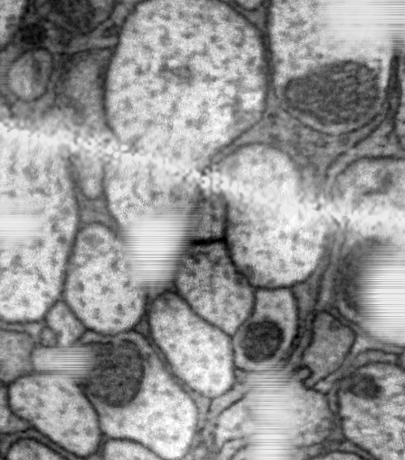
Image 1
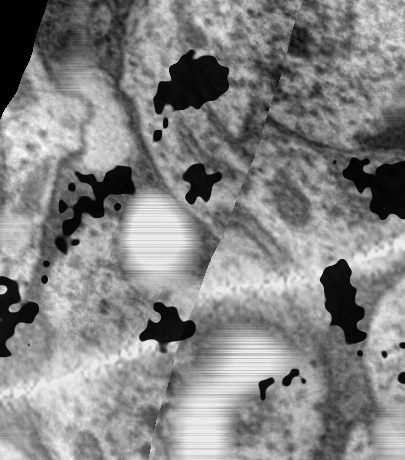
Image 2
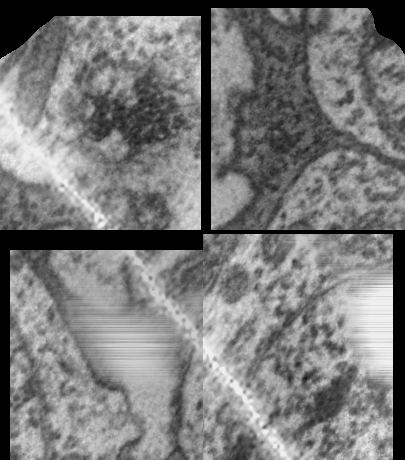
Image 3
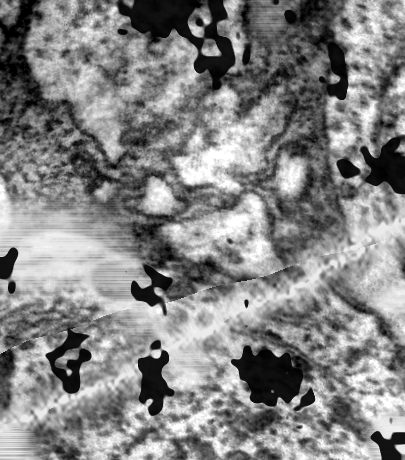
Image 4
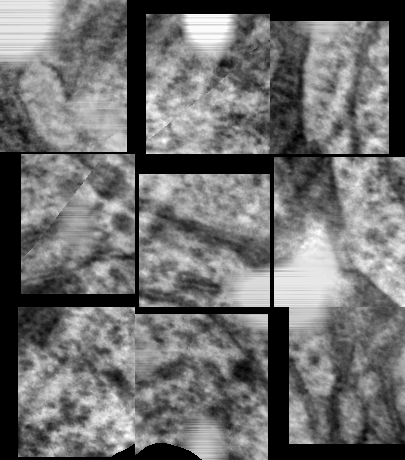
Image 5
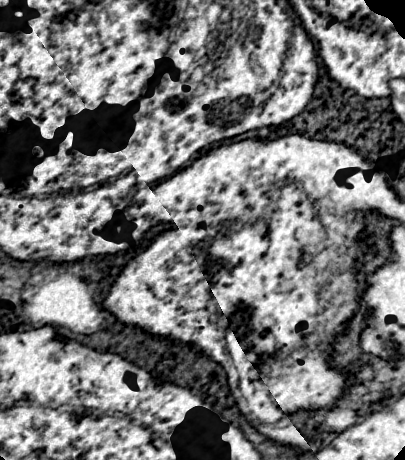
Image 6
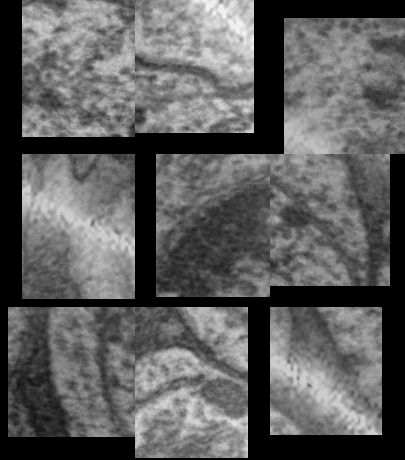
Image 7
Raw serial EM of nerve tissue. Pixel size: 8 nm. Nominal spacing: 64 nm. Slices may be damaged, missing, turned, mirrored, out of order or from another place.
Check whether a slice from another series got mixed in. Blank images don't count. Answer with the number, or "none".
1

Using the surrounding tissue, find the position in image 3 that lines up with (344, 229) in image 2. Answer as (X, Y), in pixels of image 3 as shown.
(341, 211)

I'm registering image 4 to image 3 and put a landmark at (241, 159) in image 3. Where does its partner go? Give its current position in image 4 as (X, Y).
(105, 185)

